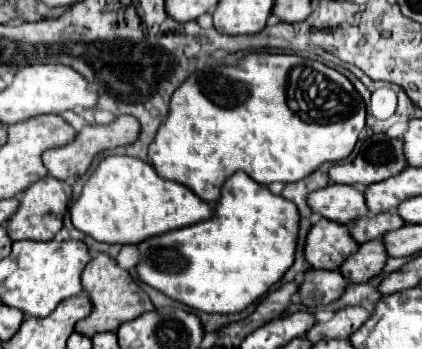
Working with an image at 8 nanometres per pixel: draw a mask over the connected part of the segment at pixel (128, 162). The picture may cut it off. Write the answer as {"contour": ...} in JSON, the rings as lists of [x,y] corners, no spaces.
{"contour":[[[132,156],[104,158],[86,182],[82,196],[70,208],[74,228],[106,244],[140,244],[174,228],[208,220],[212,214],[212,206],[202,202],[192,190],[160,178],[148,162]]]}

